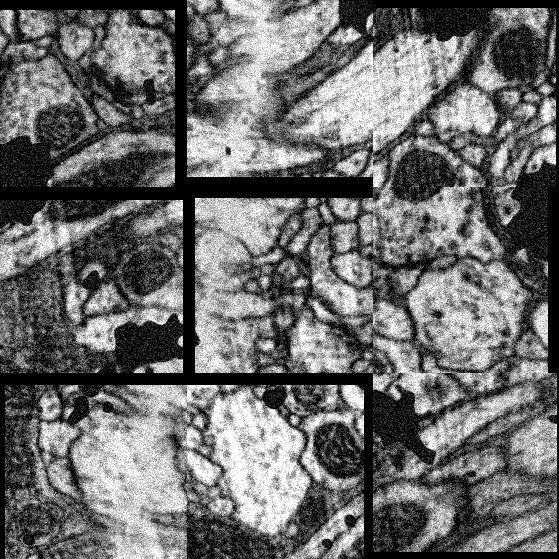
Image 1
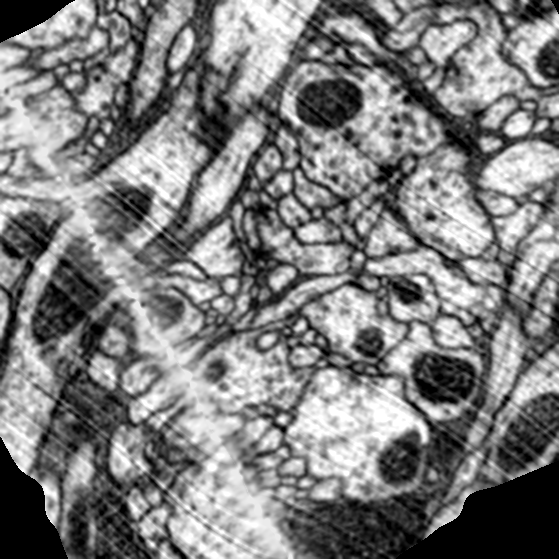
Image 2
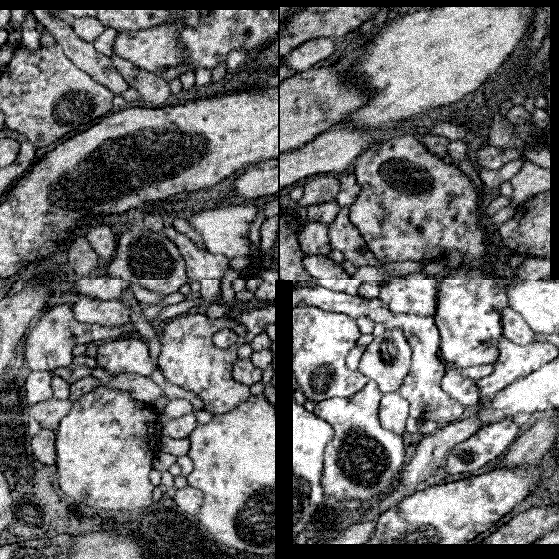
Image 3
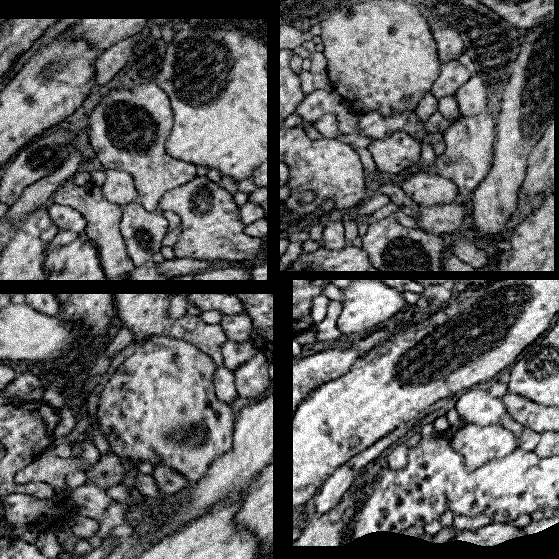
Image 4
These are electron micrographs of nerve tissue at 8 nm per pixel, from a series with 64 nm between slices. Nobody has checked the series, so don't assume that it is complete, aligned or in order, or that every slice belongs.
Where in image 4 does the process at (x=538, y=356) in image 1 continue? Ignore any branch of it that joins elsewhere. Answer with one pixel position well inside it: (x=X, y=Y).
(x=43, y=298)

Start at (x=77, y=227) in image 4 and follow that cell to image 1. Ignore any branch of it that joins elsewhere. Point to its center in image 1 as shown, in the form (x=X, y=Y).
(x=478, y=379)

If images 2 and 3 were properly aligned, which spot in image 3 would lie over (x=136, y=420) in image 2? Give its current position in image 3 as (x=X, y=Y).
(x=83, y=317)

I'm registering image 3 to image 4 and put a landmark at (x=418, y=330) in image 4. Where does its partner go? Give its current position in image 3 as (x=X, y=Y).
(x=180, y=184)

